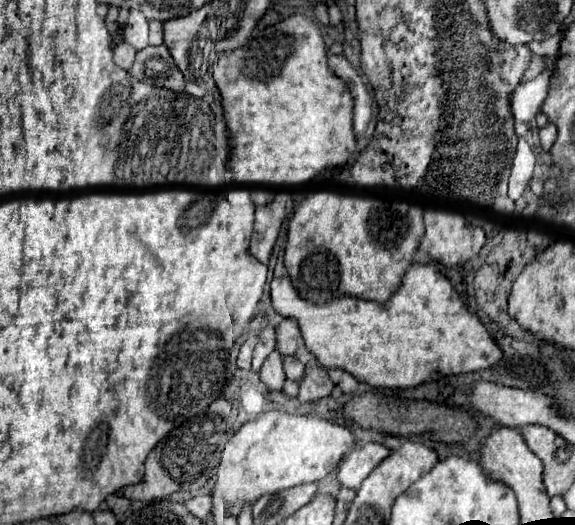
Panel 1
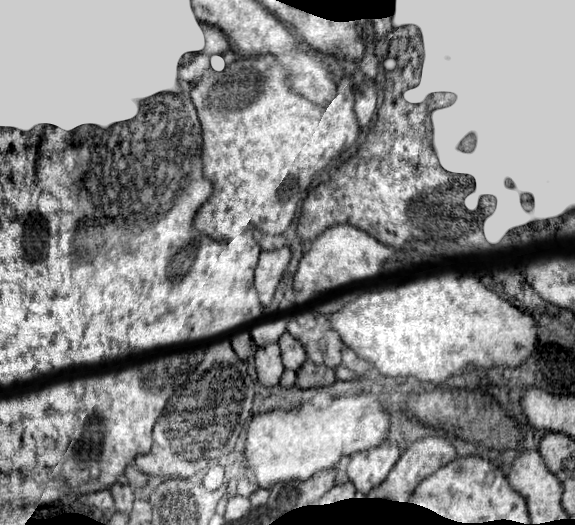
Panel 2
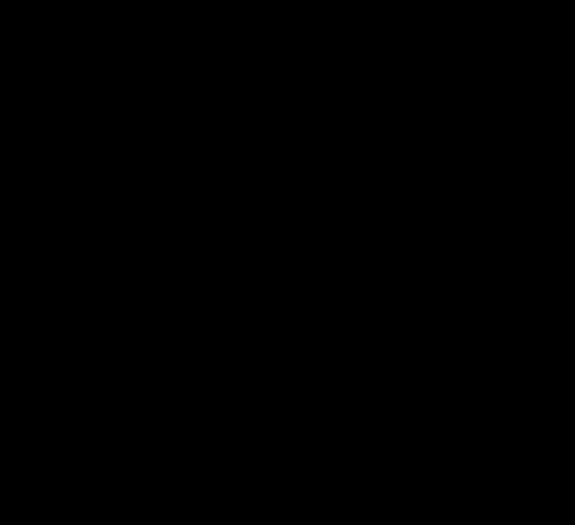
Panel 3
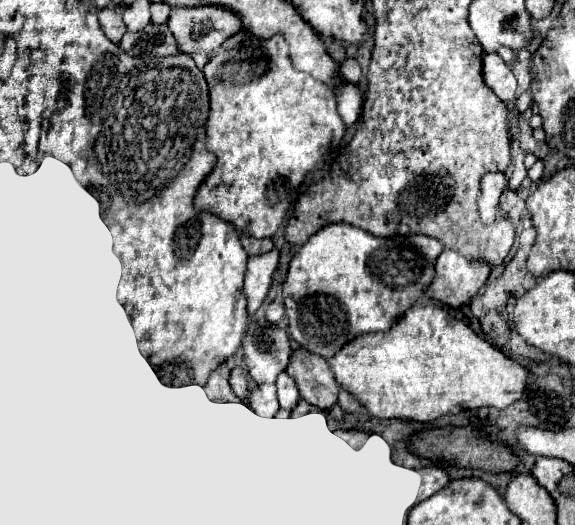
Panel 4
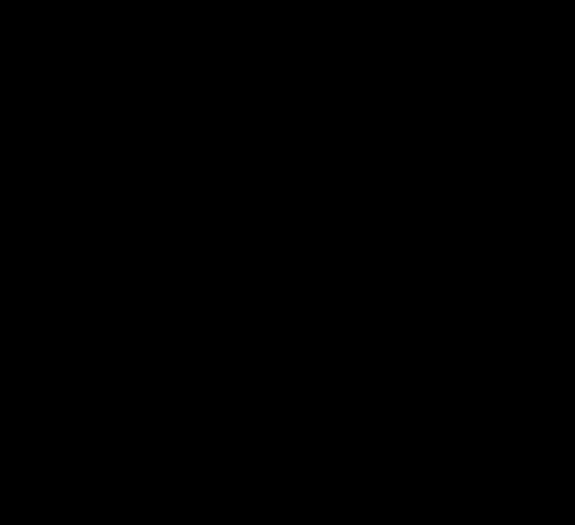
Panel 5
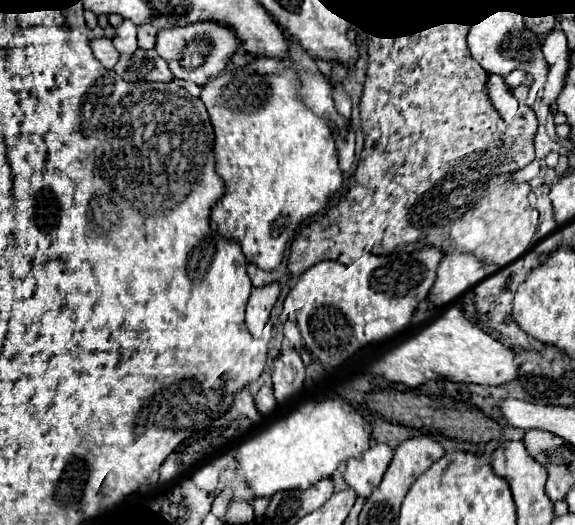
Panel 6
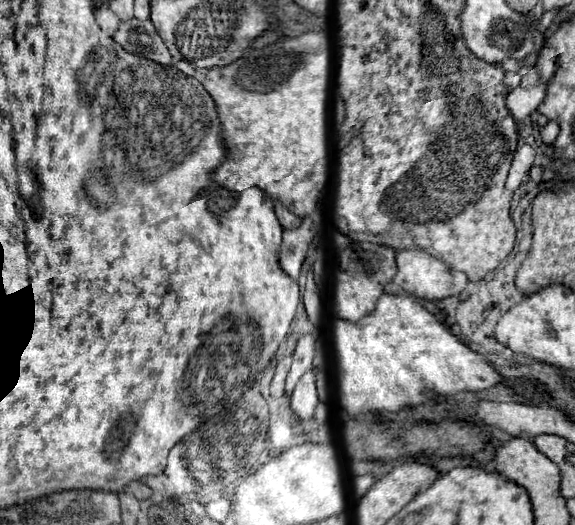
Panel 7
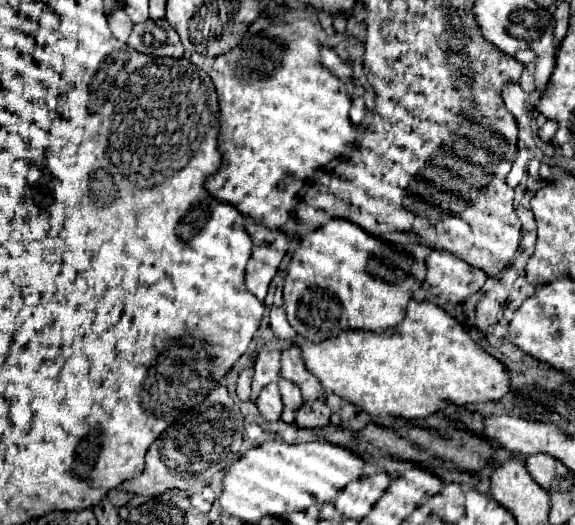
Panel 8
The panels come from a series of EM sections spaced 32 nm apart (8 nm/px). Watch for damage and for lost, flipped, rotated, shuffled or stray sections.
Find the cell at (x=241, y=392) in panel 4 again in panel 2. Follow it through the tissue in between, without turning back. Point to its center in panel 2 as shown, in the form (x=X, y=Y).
(x=242, y=343)

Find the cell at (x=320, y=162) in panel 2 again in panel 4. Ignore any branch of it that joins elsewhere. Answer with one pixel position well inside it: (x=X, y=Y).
(x=268, y=124)

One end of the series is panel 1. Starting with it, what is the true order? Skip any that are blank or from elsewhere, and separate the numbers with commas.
1, 7, 8, 6, 2, 4

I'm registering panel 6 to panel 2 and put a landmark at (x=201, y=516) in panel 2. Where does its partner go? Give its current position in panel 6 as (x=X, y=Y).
(x=192, y=511)

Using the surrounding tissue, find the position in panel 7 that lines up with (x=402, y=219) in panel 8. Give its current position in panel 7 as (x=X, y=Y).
(x=373, y=222)

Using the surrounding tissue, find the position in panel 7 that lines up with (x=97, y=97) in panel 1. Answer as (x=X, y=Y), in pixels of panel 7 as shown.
(x=83, y=57)

